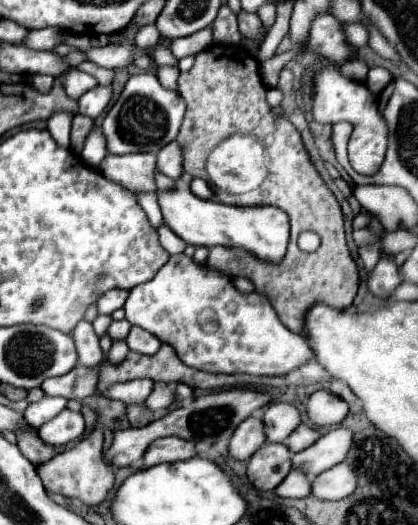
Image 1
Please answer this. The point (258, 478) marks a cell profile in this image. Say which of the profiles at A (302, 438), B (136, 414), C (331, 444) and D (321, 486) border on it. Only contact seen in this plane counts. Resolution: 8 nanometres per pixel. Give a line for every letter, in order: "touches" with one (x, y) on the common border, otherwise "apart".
A: touches (287, 448)
B: apart
C: touches (290, 461)
D: apart

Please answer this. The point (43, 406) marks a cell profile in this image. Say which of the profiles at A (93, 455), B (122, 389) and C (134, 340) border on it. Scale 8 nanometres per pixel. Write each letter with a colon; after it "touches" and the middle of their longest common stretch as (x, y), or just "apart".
A: apart
B: apart
C: apart

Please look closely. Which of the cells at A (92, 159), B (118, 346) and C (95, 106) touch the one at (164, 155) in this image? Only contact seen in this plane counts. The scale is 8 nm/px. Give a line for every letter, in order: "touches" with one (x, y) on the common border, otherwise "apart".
A: apart
B: apart
C: apart

